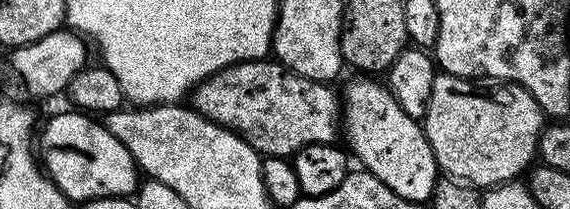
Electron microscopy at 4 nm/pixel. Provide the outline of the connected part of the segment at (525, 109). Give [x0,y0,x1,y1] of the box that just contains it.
[423,72,547,191]

